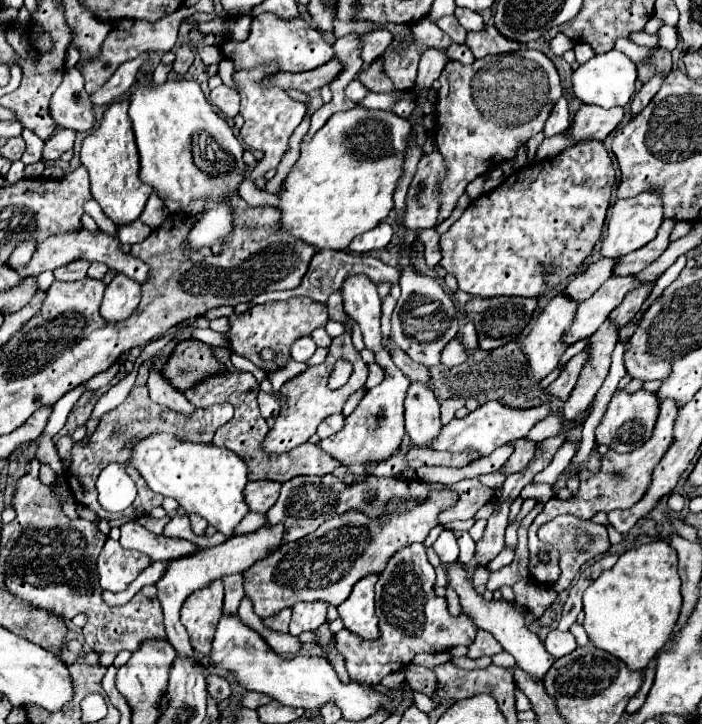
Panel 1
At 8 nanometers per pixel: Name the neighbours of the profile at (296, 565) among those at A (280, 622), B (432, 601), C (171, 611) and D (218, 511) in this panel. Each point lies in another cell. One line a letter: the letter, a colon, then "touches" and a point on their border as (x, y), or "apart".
A: touches (278, 612)
B: touches (398, 551)
C: touches (262, 559)
D: apart

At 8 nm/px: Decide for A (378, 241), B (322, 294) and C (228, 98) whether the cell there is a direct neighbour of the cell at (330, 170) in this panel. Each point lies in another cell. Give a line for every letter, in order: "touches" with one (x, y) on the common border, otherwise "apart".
A: touches (363, 233)
B: touches (331, 249)
C: apart

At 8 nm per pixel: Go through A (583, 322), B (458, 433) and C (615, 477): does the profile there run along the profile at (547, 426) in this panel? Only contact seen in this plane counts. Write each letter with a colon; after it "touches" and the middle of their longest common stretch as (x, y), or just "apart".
A: apart
B: touches (536, 423)
C: apart

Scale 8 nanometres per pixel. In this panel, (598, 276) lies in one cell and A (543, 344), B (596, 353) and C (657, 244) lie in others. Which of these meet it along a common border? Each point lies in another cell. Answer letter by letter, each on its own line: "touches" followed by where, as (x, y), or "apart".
A: touches (569, 298)
B: apart
C: touches (613, 267)

